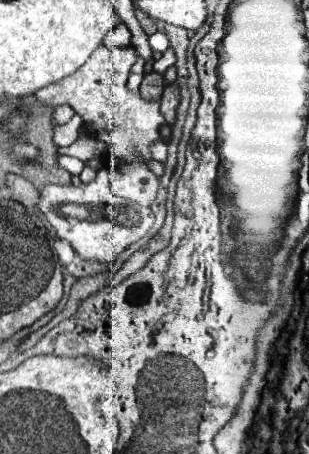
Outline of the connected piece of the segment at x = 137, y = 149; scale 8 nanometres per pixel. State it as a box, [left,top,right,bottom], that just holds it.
[34,46,166,206]

